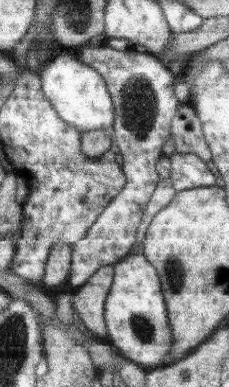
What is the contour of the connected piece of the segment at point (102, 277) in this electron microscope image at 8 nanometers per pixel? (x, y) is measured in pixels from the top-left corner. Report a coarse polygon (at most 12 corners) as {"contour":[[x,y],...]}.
{"contour":[[104,267],[74,290],[81,320],[99,338],[111,336],[108,300],[117,267]]}

